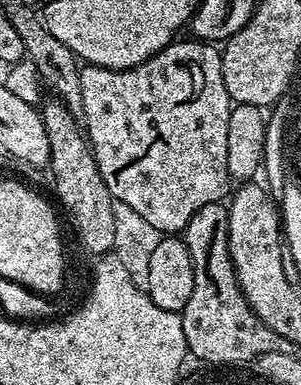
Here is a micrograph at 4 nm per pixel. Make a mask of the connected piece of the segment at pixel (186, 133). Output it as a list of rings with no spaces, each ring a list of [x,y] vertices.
[[[174,40],[164,46],[155,56],[143,60],[143,64],[132,66],[126,70],[108,70],[102,66],[88,64],[80,67],[79,88],[83,92],[83,130],[89,139],[89,146],[93,149],[95,164],[107,184],[114,199],[123,201],[128,207],[143,216],[152,227],[160,231],[162,235],[173,236],[196,216],[200,210],[204,211],[213,202],[221,202],[231,186],[229,169],[227,168],[227,120],[231,120],[233,106],[229,101],[227,84],[223,84],[223,68],[221,67],[221,50],[216,45],[200,40],[188,40],[181,42]]]

